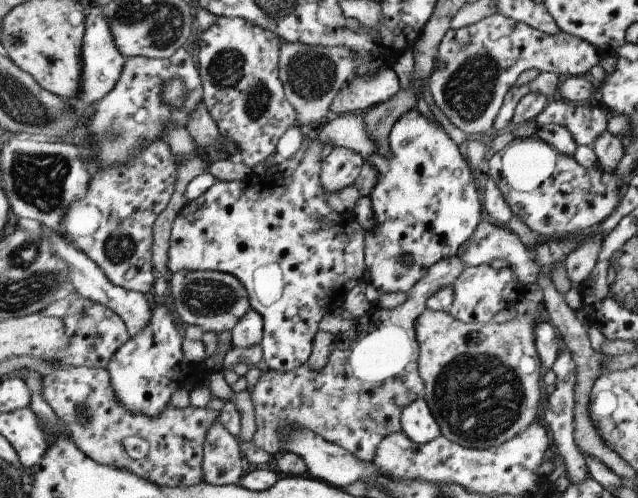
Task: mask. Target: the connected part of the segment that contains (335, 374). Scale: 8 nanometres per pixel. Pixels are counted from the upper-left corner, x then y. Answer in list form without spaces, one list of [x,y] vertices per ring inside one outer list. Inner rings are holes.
[[[468,241],[460,246],[452,258],[439,260],[428,268],[423,278],[419,278],[408,290],[407,300],[403,300],[402,304],[391,309],[378,309],[373,306],[363,309],[363,313],[354,318],[346,332],[333,337],[334,350],[330,352],[328,362],[322,370],[310,370],[306,362],[290,372],[267,370],[266,374],[259,376],[249,394],[255,418],[255,432],[249,440],[250,444],[276,457],[280,453],[280,446],[286,440],[286,432],[292,428],[304,428],[318,434],[326,442],[337,444],[358,460],[372,461],[380,440],[392,432],[401,430],[402,408],[412,400],[424,396],[424,384],[417,370],[419,350],[414,334],[414,322],[420,316],[420,312],[427,307],[428,298],[440,288],[451,286],[456,276],[464,270],[460,254],[466,250],[466,246]]]

